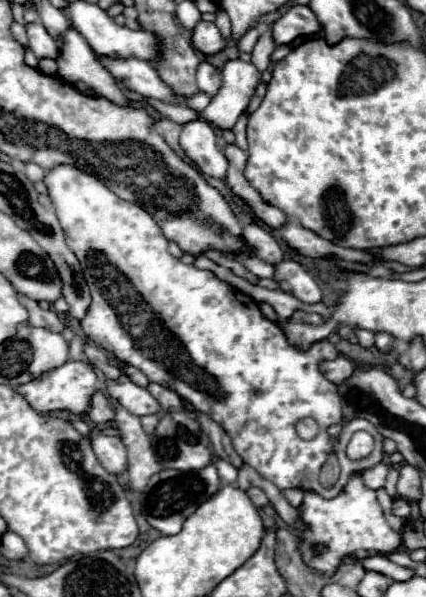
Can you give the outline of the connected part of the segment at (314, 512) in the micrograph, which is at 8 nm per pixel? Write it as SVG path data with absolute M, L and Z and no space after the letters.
M353 475L345 489L329 501L319 497L317 493L307 491L301 505L301 519L309 527L309 531L303 533L303 539L299 543L303 561L313 569L323 571L325 575L333 575L343 557L353 555L355 551L363 549L387 555L401 545L401 535L389 527L375 491L365 487L359 475Z

